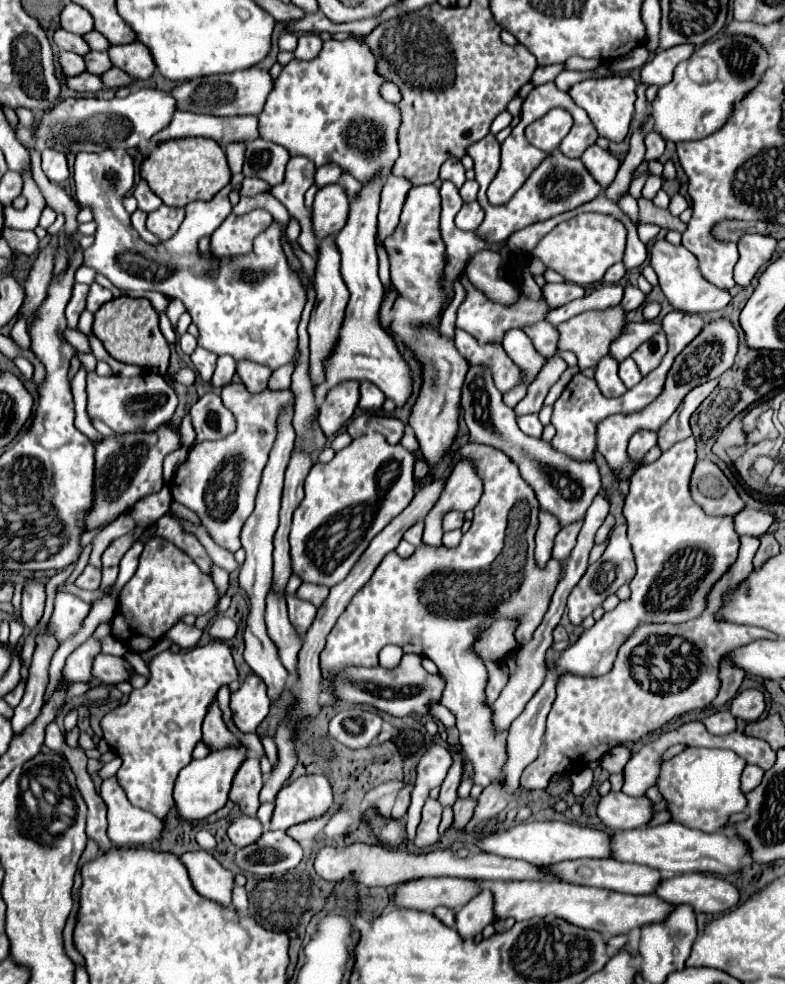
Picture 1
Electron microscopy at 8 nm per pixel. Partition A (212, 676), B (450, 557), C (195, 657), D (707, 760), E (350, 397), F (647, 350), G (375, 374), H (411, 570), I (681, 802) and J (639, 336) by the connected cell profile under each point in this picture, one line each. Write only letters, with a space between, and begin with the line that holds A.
A C
B H
D I
E
F
G
J

